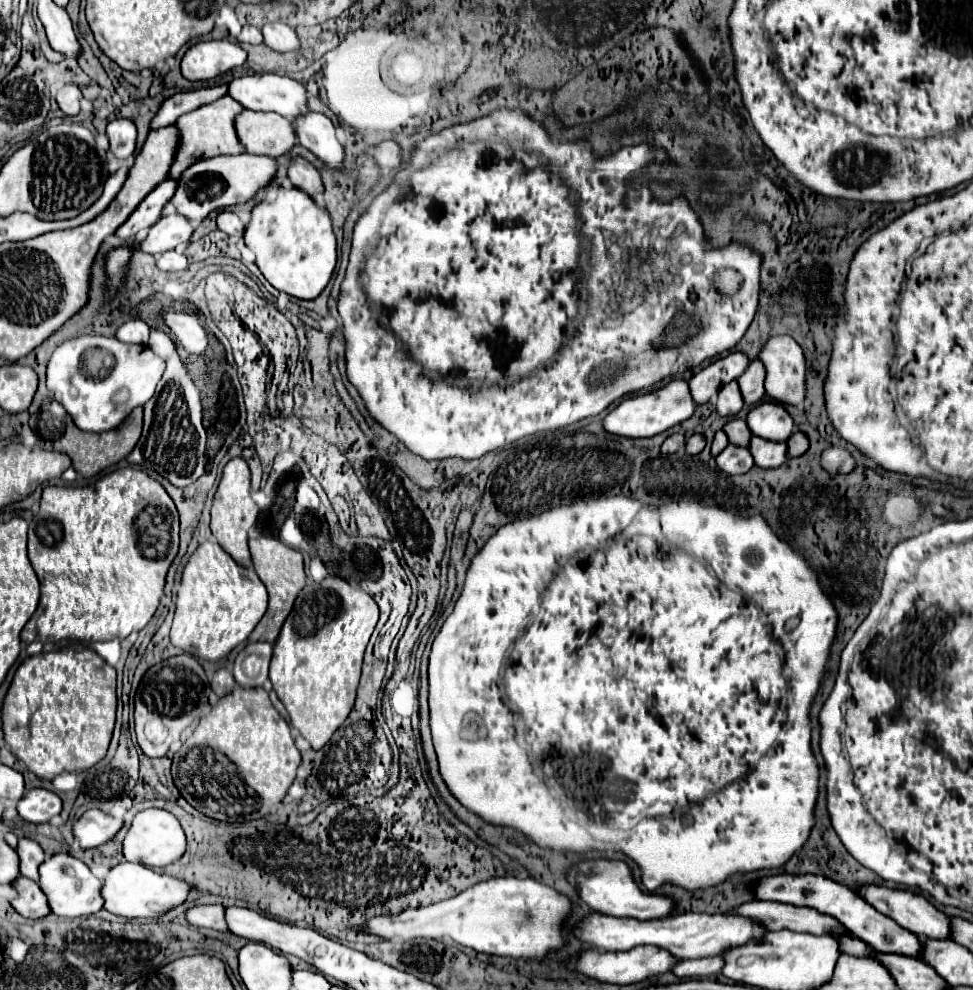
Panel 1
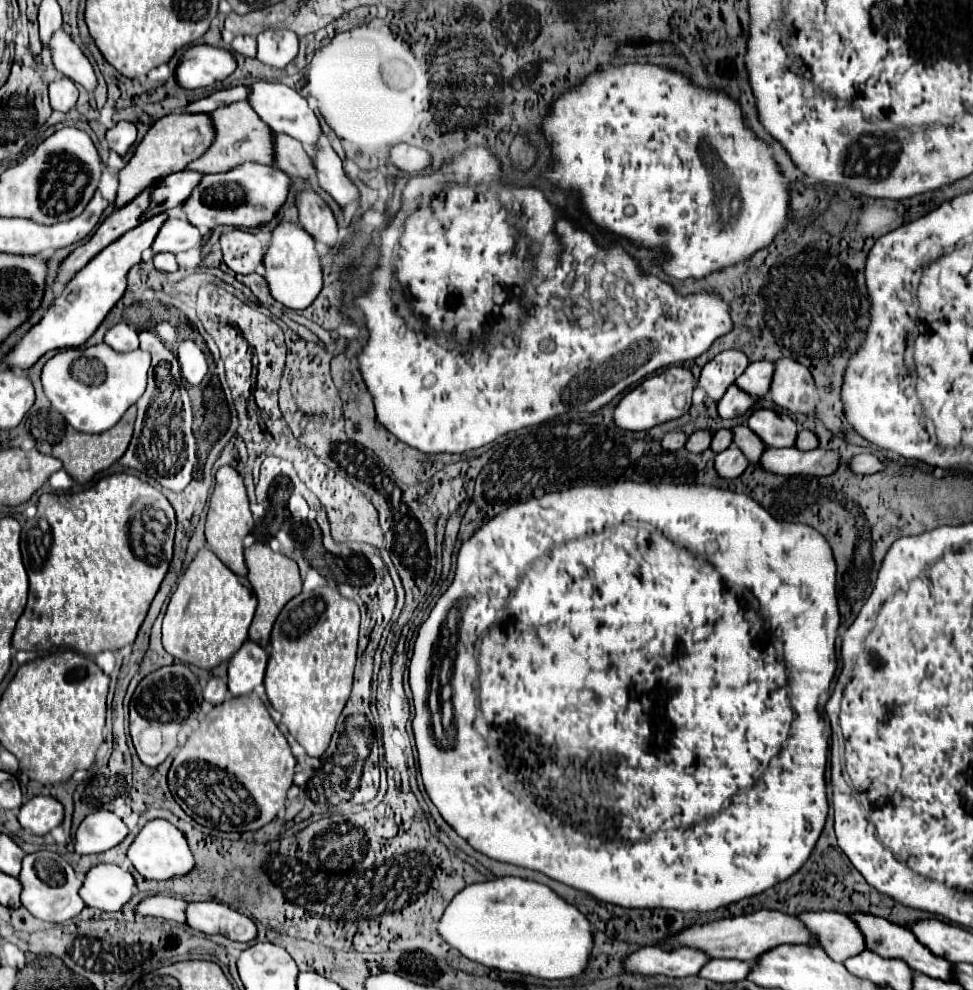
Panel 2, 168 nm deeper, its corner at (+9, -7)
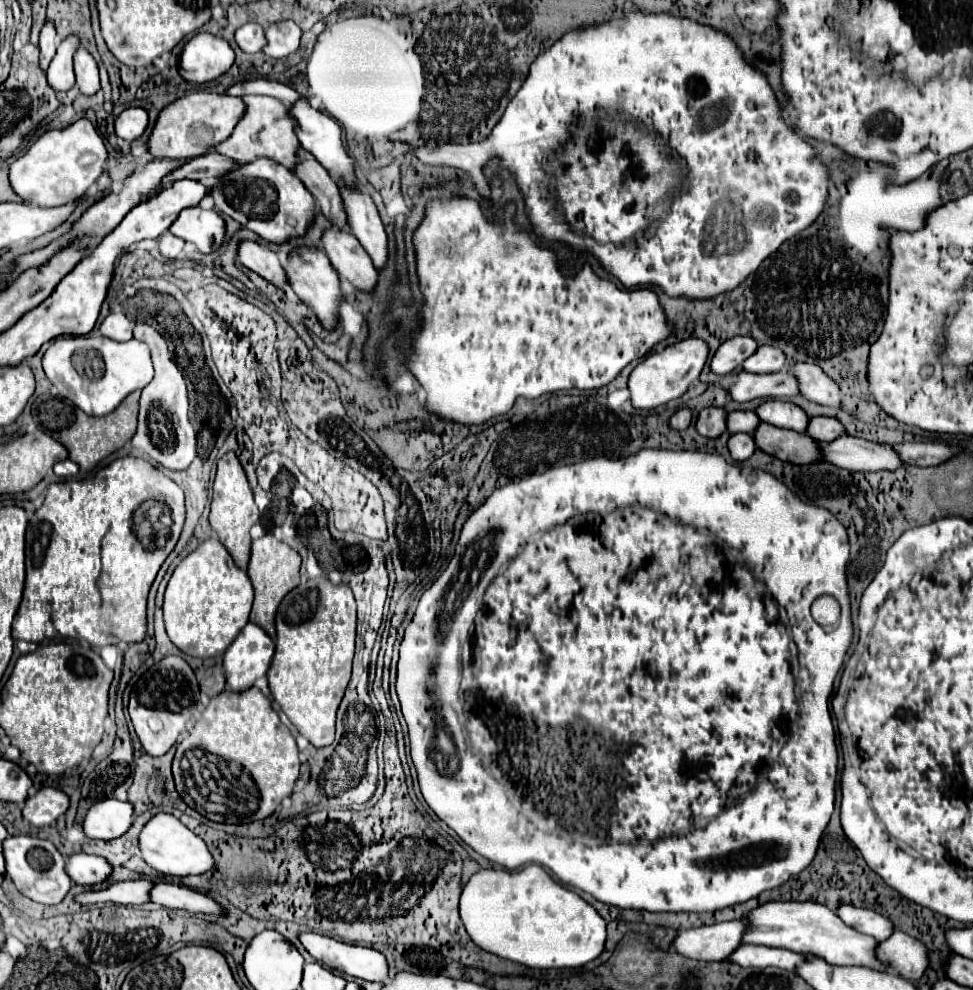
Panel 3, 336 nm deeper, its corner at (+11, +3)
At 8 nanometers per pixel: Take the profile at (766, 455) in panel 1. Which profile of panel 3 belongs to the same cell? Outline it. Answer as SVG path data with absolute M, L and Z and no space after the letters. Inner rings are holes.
M849 434L839 436L833 444L825 444L825 448L829 448L827 462L855 472L877 472L877 470L893 472L905 466L893 444L869 442Z

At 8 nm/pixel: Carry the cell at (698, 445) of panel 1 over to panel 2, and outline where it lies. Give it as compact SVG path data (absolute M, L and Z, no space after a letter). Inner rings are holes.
M699 430L699 432L693 432L693 434L689 436L689 440L687 440L687 444L685 444L685 450L697 454L697 452L707 450L709 444L711 444L711 432Z

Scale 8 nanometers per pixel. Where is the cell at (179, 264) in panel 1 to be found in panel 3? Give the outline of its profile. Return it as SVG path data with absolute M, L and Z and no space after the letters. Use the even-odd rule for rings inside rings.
M165 234L163 238L161 238L161 242L159 242L159 250L161 250L161 254L165 256L165 258L169 258L169 260L173 260L173 258L177 258L179 256L179 252L183 250L183 240L181 238L175 238L173 234Z

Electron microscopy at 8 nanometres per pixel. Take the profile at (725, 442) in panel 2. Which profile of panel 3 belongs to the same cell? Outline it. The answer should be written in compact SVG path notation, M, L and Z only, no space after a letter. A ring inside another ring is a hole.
M731 412L727 416L727 426L729 426L729 432L749 432L753 434L755 428L759 426L759 416L755 412Z

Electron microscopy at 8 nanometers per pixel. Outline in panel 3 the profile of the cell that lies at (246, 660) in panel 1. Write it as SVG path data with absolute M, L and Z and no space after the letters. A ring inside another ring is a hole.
M249 622L227 648L223 658L229 688L237 692L251 688L255 680L267 674L273 654L275 642L265 634L263 628Z

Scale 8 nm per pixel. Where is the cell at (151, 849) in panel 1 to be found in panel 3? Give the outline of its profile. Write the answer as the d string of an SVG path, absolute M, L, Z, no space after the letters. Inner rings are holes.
M157 814L145 824L145 828L139 836L139 848L143 852L143 860L151 868L155 868L163 874L169 874L169 876L205 874L215 868L215 860L213 860L207 844L197 834L193 834L181 820L177 820L171 814Z

